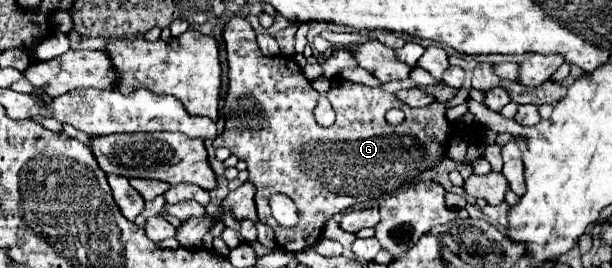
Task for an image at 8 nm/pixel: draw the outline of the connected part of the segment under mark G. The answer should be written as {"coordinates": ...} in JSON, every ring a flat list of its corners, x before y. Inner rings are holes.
{"coordinates":[[232,16,224,28,228,66,230,66,230,86,224,104,226,128,214,140,214,146,226,146,234,156,246,160,250,182,256,186,256,208,258,220,272,226,276,234,276,242,288,252,300,252,312,248,320,240,320,232,324,224,334,216,344,212,346,208,362,202,372,202,386,194,396,192,402,184,418,178,420,172,440,164,446,158,448,144,454,136,460,136,460,128,452,124,446,116,446,104,430,104,426,108,410,108,410,106,388,106,384,100,384,90,370,88,364,84,348,82,342,76,332,78,332,86,328,92,328,100,336,110,336,122,330,128,322,128,314,120,314,108,318,104,318,92,306,80,300,66,286,56,264,56,256,44,256,32,246,18],[390,108,400,108,406,118,400,126,386,124,384,114],[286,194,298,208,298,224,294,228,280,228,280,224,270,214,270,196]]}

